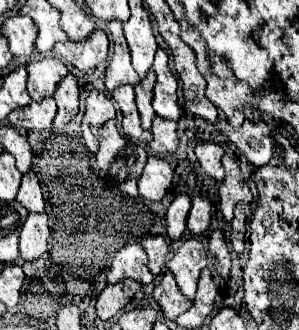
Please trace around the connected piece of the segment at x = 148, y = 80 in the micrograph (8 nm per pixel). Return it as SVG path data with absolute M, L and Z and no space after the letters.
M149 70L147 76L135 86L135 102L137 102L137 110L141 114L141 124L145 130L151 128L151 120L155 116L155 110L151 108L153 86L155 86L155 72L153 70Z

